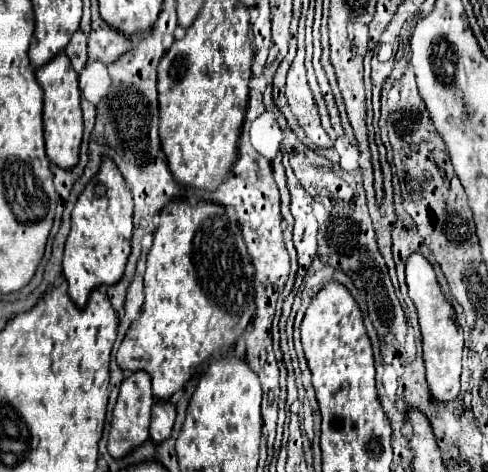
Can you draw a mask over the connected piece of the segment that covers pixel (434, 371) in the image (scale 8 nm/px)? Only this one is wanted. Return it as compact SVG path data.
M413 254L407 258L405 266L407 274L407 286L409 286L409 298L413 300L419 316L419 326L423 334L423 358L425 358L425 368L427 368L427 382L431 388L431 394L441 400L449 402L455 400L459 394L459 376L461 376L461 356L463 356L463 332L459 324L455 322L455 310L453 306L445 300L433 266L419 254Z

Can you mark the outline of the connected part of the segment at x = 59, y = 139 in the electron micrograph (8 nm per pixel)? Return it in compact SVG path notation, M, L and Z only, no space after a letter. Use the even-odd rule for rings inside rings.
M65 52L53 56L47 64L35 70L35 78L45 92L43 102L43 128L45 128L45 152L49 160L59 168L73 168L79 160L79 146L83 136L83 118L81 118L81 92L77 86L77 72L69 66Z

